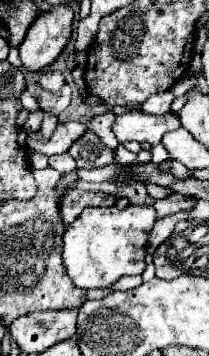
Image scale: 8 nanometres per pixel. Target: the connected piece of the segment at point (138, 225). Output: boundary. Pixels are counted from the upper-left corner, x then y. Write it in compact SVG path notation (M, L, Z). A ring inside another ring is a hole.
M128 205L124 209L116 207L88 207L80 213L80 217L70 223L62 235L64 241L64 267L68 277L74 281L80 289L94 289L94 287L110 287L114 281L118 281L122 275L140 275L146 267L144 255L146 255L146 241L148 233L152 231L152 225L156 221L156 209L154 205Z

